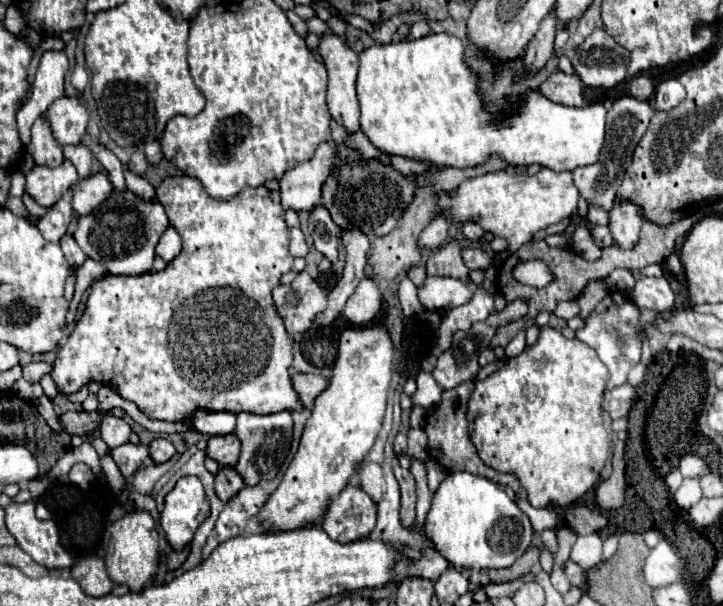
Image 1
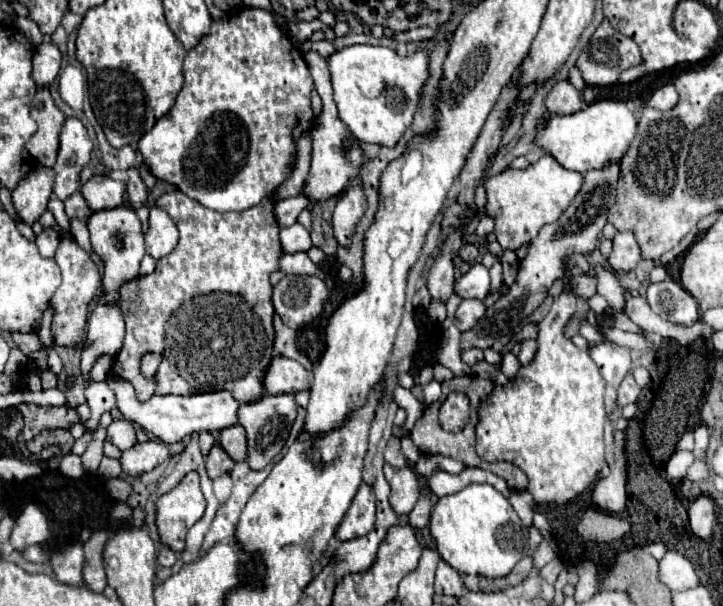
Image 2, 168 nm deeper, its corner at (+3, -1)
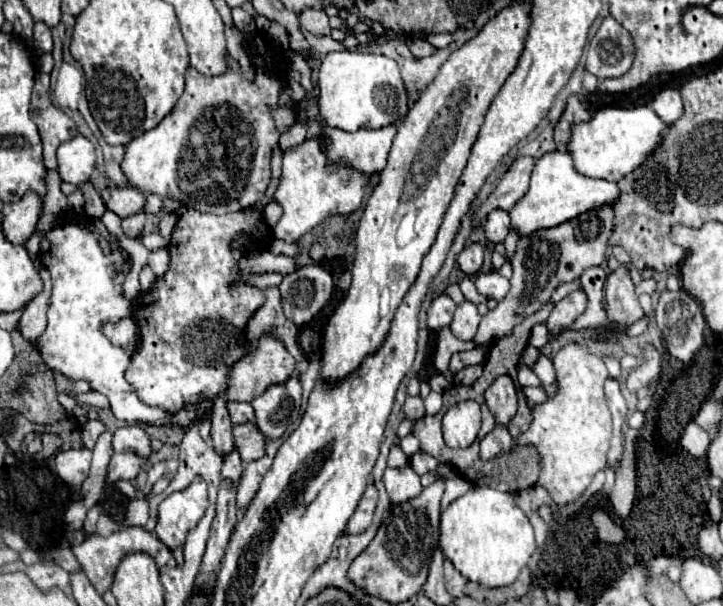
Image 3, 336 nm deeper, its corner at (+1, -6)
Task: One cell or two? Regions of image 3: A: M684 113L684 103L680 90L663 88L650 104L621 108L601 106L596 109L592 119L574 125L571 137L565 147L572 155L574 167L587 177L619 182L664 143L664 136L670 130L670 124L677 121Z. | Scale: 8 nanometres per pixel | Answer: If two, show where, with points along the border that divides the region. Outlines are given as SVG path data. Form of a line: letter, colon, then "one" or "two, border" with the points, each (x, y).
A: two, border (650, 104), (659, 115), (669, 124)

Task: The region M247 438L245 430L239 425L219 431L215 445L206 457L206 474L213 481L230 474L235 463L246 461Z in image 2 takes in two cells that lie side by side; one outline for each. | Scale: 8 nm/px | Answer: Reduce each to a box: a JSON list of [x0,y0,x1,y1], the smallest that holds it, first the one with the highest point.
[[215,425,247,462],[206,445,235,481]]

